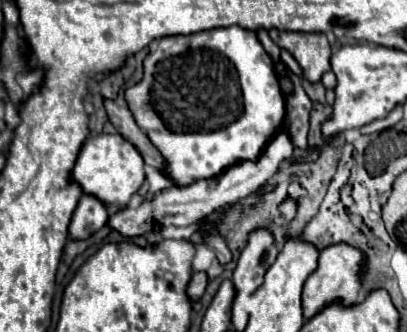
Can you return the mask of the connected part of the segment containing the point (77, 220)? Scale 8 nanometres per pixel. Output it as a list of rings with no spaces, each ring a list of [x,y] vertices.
[[[83,195],[69,223],[69,239],[79,241],[91,237],[107,223],[107,217],[107,207],[103,207],[103,203],[91,199],[91,195]]]

